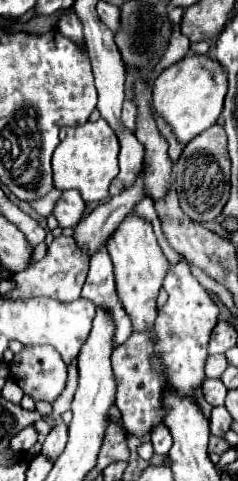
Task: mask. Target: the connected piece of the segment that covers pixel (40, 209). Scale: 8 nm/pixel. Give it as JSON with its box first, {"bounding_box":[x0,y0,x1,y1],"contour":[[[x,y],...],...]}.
{"bounding_box":[28,189,60,217],"contour":[[[52,189],[48,195],[44,195],[40,199],[34,199],[34,201],[28,201],[28,205],[41,216],[48,217],[52,214],[54,203],[56,203],[58,197],[60,197],[60,191]]]}

